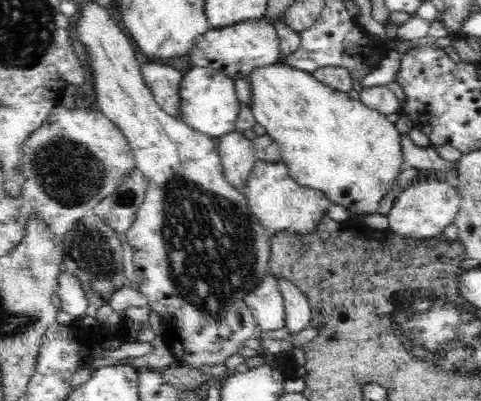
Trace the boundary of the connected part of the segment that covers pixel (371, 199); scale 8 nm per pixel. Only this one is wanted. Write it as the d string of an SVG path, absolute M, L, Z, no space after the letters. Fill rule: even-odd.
M277 62L270 65L265 65L263 68L256 68L250 77L247 78L251 83L252 88L252 113L256 122L265 128L265 131L276 143L279 149L281 161L288 167L289 175L304 188L313 188L316 191L323 192L326 198L333 204L340 204L344 206L346 212L351 214L376 214L380 200L392 190L398 174L402 172L402 168L406 166L403 159L403 151L401 148L402 133L398 131L396 125L386 118L386 115L380 114L371 108L368 108L360 99L354 100L350 98L348 93L341 92L332 87L322 84L312 77L308 72L300 71L299 69L292 68L287 64L278 64Z

